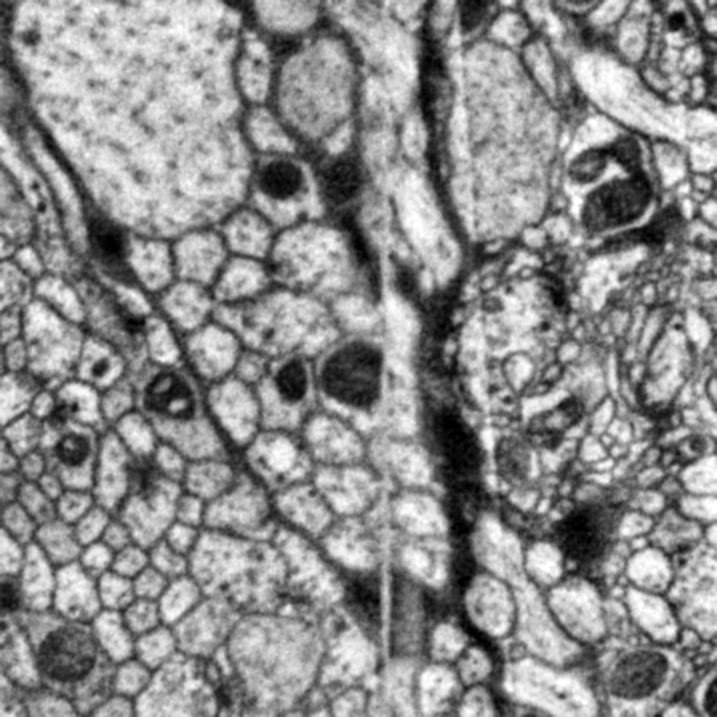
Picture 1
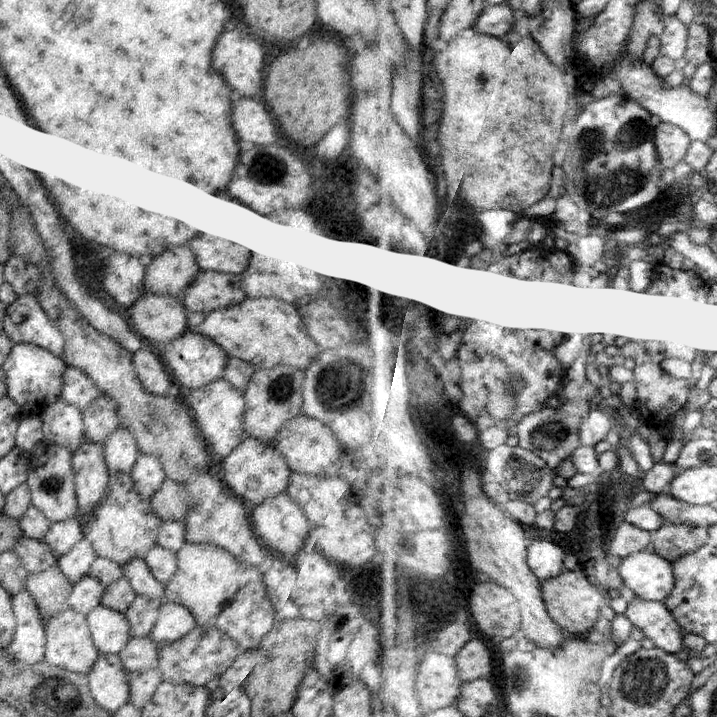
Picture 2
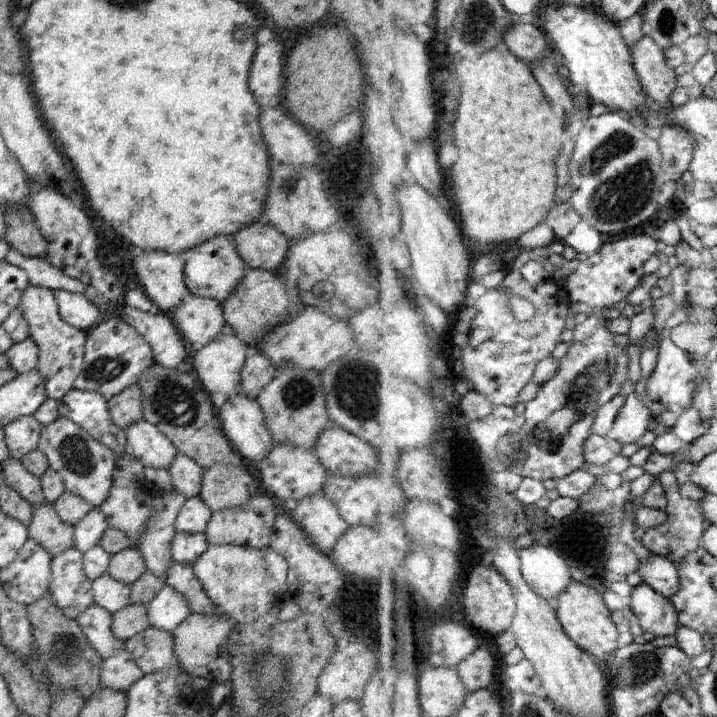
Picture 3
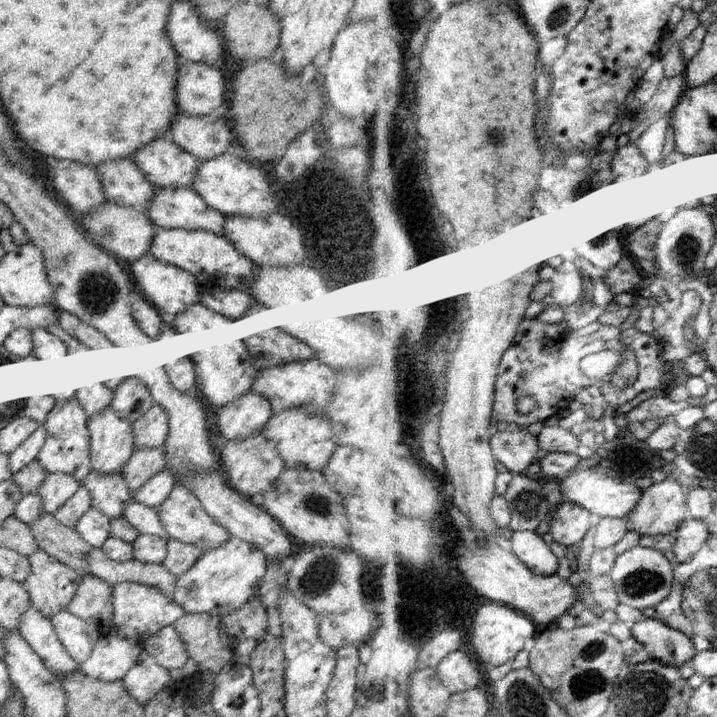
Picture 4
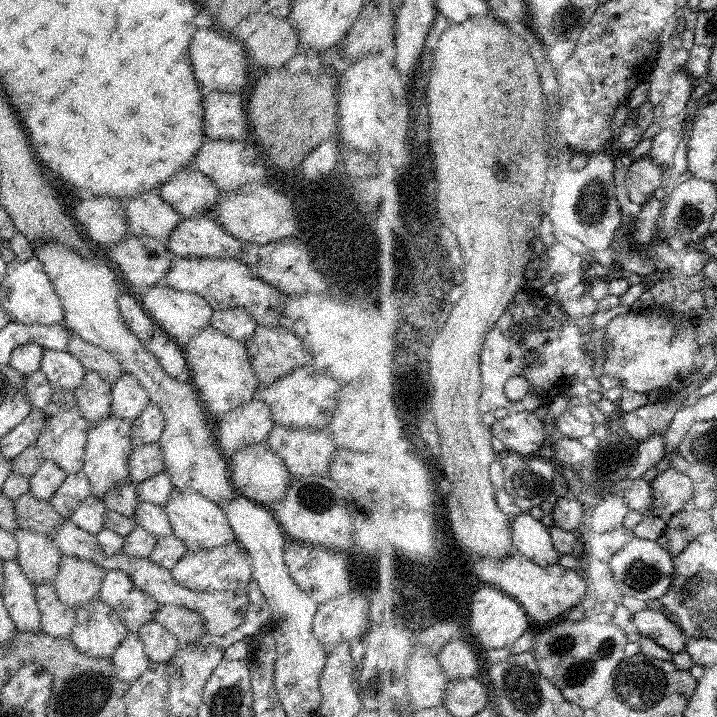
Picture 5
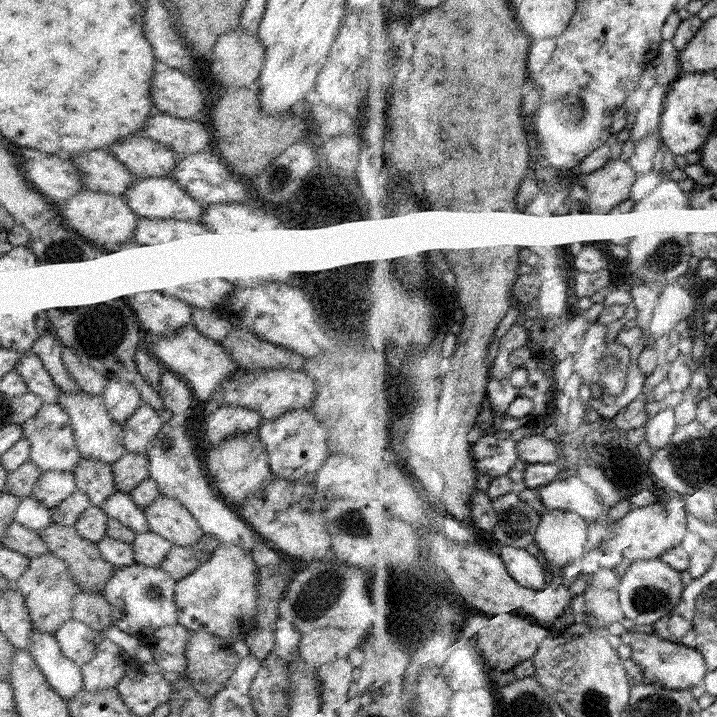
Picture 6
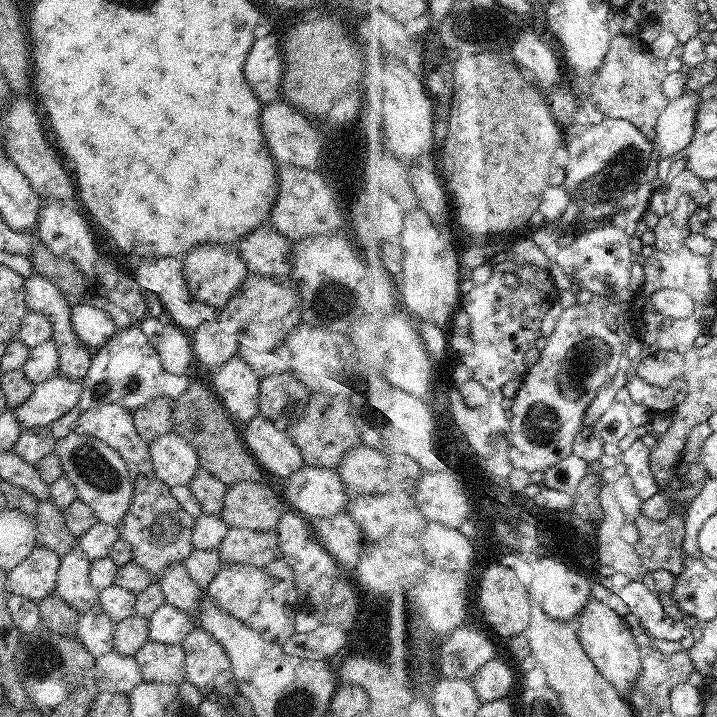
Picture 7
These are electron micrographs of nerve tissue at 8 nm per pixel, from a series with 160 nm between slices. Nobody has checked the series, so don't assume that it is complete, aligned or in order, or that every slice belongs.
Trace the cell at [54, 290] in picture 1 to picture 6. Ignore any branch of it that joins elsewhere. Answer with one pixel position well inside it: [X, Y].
[17, 320]

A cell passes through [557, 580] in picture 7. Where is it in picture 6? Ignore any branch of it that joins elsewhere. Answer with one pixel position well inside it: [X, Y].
[524, 566]

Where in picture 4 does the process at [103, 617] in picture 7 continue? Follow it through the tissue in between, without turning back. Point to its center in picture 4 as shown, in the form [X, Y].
[147, 679]

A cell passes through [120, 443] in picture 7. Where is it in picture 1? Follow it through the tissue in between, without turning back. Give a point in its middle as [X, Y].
[79, 400]

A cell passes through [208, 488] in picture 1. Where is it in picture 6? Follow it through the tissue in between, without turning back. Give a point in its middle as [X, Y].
[129, 471]

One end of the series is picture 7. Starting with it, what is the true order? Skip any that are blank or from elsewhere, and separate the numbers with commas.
7, 3, 1, 2, 5, 4, 6

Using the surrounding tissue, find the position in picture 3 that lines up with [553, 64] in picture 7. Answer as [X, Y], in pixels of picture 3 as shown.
[565, 71]

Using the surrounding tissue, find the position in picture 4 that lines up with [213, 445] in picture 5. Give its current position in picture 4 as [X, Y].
[215, 450]

